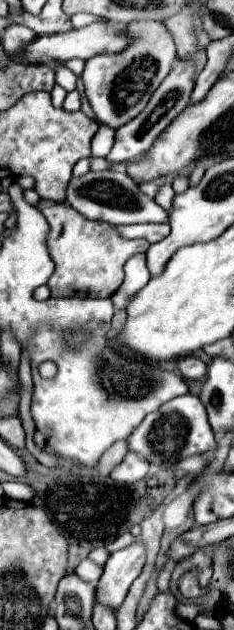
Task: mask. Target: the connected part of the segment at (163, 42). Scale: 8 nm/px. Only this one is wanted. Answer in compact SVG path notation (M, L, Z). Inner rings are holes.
M131 22L127 24L127 34L133 42L123 52L101 54L87 60L81 74L85 94L97 116L97 122L113 130L121 128L137 114L141 114L151 94L159 88L177 60L171 32L163 22Z

